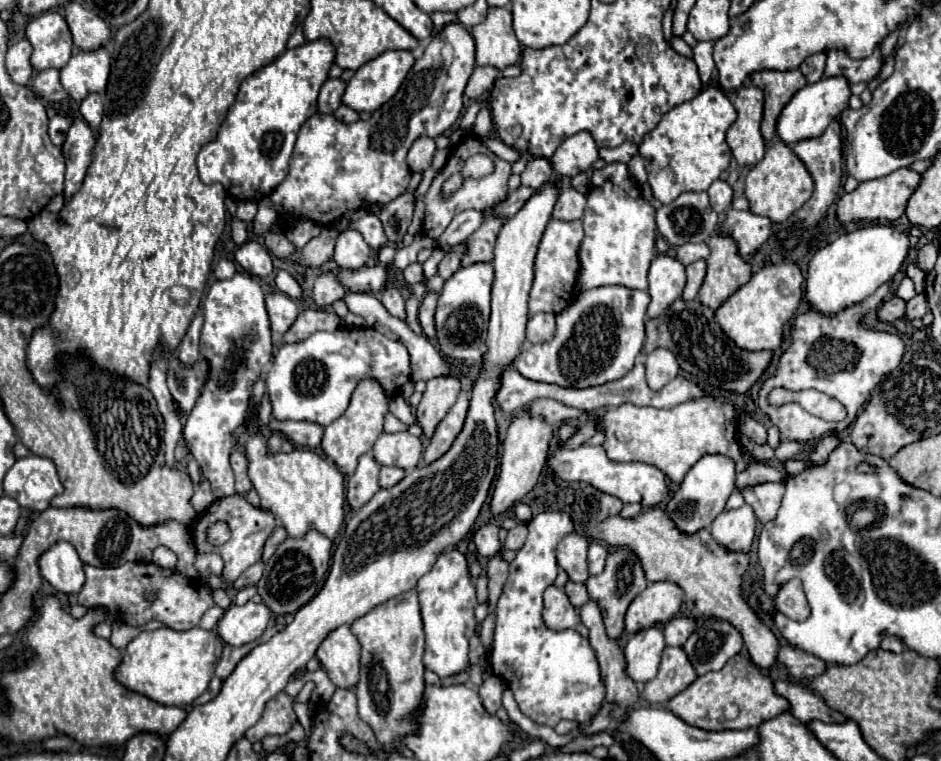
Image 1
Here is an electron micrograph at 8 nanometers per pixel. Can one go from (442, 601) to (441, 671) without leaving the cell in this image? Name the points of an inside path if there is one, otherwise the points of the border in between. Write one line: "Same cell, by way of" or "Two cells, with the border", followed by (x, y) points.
Same cell, by way of (448, 610), (439, 648), (442, 658)

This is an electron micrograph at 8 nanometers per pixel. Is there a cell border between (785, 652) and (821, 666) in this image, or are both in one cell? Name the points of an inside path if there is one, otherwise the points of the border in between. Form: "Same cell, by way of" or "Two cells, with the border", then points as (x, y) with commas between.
Same cell, by way of (819, 665)

